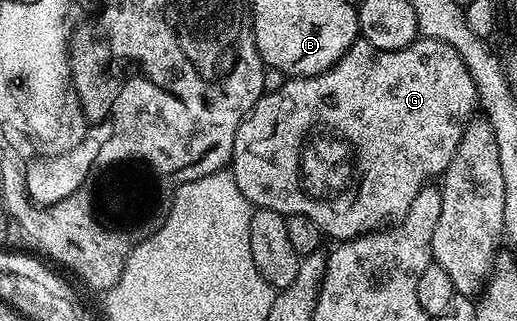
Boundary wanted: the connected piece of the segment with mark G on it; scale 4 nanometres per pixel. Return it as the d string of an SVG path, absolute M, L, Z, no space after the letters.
M360 38L346 50L346 54L342 54L342 58L333 68L327 68L317 76L288 78L283 83L281 88L276 88L273 92L272 89L265 91L247 118L238 126L230 171L234 182L238 182L238 190L242 190L245 198L256 208L269 208L275 212L304 216L314 222L325 237L333 236L333 241L336 242L352 240L363 233L377 231L385 222L403 217L414 198L426 186L426 182L431 181L428 179L431 176L443 177L450 158L454 158L454 150L462 138L464 127L475 113L472 111L477 111L478 108L476 83L474 78L470 78L470 70L466 70L466 62L462 62L458 50L454 50L454 46L446 46L446 42L427 38L418 38L402 50L378 50L370 46L370 42Z

